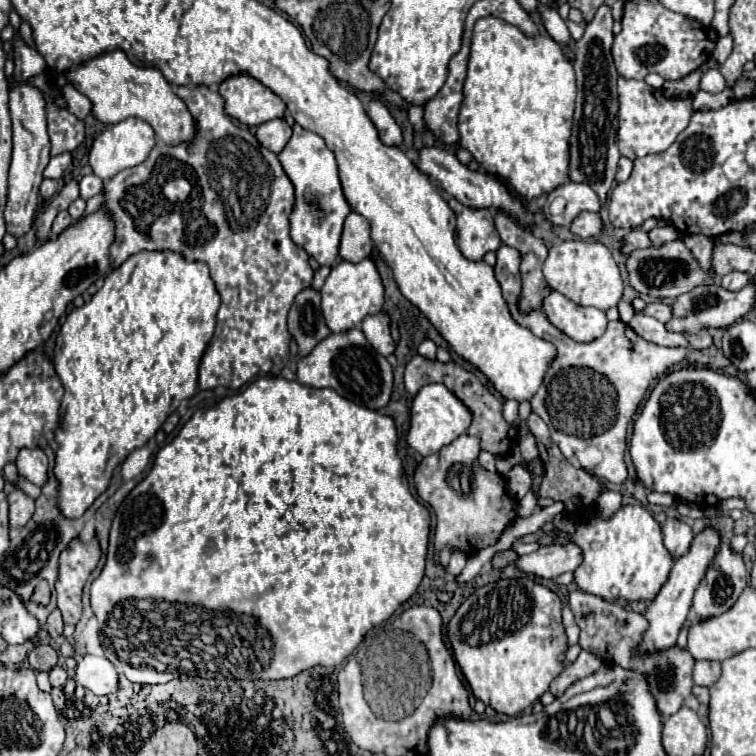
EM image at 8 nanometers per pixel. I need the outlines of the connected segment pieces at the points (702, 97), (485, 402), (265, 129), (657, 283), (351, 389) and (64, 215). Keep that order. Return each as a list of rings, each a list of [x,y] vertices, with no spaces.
[[[726,87],[725,90],[718,94],[699,90],[693,95],[692,99],[694,111],[720,109],[728,105],[728,100],[734,100],[734,93],[730,87]]]
[[[415,355],[415,357],[407,363],[407,367],[405,367],[405,385],[413,385],[413,381],[415,381],[415,383],[419,381],[419,385],[425,385],[425,383],[429,383],[429,381],[431,381],[431,383],[443,383],[443,385],[447,385],[447,389],[453,391],[453,393],[457,395],[457,399],[461,399],[461,401],[465,403],[465,407],[471,411],[473,421],[471,421],[467,433],[481,439],[481,449],[485,449],[485,451],[501,457],[501,455],[505,455],[505,453],[511,449],[511,445],[515,443],[513,439],[517,439],[517,427],[515,427],[515,425],[509,427],[509,423],[503,419],[503,413],[501,413],[503,403],[501,403],[471,371],[463,369],[463,367],[457,365],[455,361],[441,363],[441,361],[435,359],[435,361],[431,363],[431,359],[423,359],[421,355]]]
[[[273,119],[273,121],[259,125],[255,137],[269,151],[281,153],[283,147],[287,145],[287,141],[291,139],[291,127],[283,119]]]
[[[681,239],[663,243],[661,247],[633,249],[625,257],[625,269],[629,275],[629,285],[639,295],[651,295],[653,299],[677,299],[679,295],[693,291],[697,285],[715,283],[713,273],[707,273],[703,271],[703,267],[699,267],[699,261],[693,257],[693,253],[685,247]]]
[[[355,327],[349,329],[347,333],[329,335],[327,341],[321,341],[307,357],[299,359],[297,381],[315,389],[331,387],[341,397],[377,411],[389,403],[393,389],[393,369],[381,353],[371,349],[363,331]]]
[[[61,211],[57,217],[55,217],[55,221],[53,221],[53,235],[59,235],[59,233],[63,233],[69,225],[73,223],[73,219],[71,219],[71,215],[67,213],[67,211]]]

